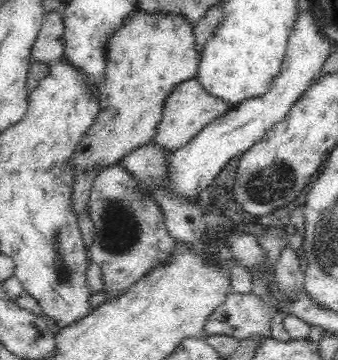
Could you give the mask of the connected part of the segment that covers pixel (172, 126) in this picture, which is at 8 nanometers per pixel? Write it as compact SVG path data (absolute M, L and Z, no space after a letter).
M197 79L186 80L176 84L167 96L153 139L164 148L166 153L178 150L183 147L183 144L189 143L203 127L220 116L226 115L230 109L226 101L205 92Z

